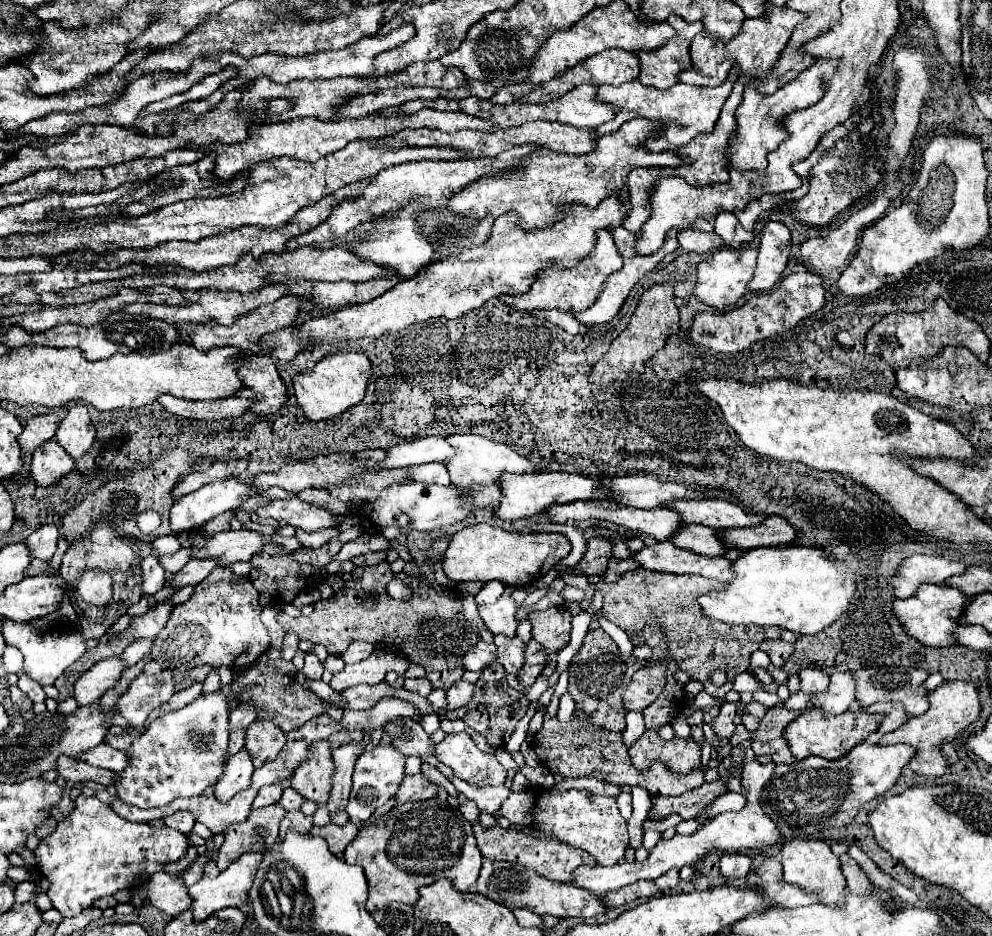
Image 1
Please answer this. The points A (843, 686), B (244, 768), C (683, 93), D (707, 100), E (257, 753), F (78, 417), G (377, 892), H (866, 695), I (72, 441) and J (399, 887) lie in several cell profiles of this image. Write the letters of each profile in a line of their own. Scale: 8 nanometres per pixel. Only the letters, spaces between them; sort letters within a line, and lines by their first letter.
A
B
C D
E
F I
G J
H

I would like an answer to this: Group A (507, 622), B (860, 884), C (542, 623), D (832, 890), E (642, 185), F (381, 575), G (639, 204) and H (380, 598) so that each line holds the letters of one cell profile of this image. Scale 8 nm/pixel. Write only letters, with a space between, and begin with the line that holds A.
A
B
C
D
E G
F H

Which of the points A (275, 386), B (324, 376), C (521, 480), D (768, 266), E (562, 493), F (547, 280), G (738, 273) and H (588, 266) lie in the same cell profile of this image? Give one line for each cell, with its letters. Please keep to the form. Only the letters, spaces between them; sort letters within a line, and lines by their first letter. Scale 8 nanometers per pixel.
A
B
C E
D
F H
G

